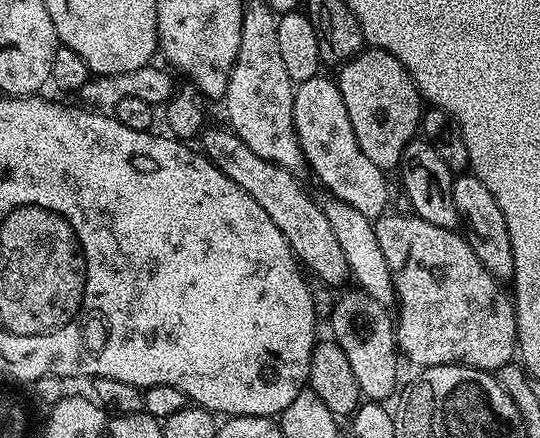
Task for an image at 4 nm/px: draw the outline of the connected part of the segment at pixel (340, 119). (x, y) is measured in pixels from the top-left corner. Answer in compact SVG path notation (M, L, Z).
M323 78L310 79L295 88L293 121L307 167L323 182L324 189L331 191L327 193L374 221L388 210L388 176L361 153L353 125L349 125L349 112L345 109L338 82L334 78Z

